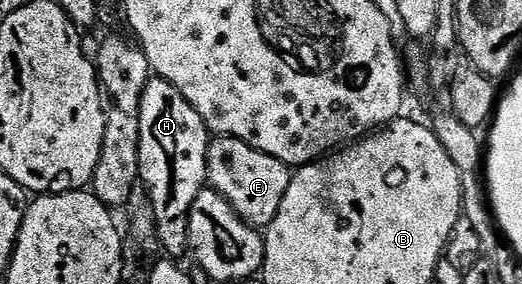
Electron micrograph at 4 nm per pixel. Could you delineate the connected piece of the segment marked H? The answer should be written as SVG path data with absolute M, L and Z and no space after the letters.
M152 78L146 83L140 108L140 166L138 175L146 183L150 209L158 227L161 251L170 258L187 255L190 242L190 211L196 194L207 187L206 163L212 133L191 106L167 80Z

